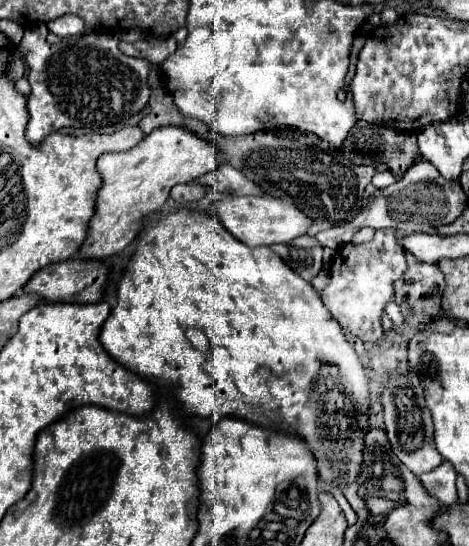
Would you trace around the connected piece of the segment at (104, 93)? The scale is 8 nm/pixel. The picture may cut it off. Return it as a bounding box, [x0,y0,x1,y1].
[25,23,151,145]

